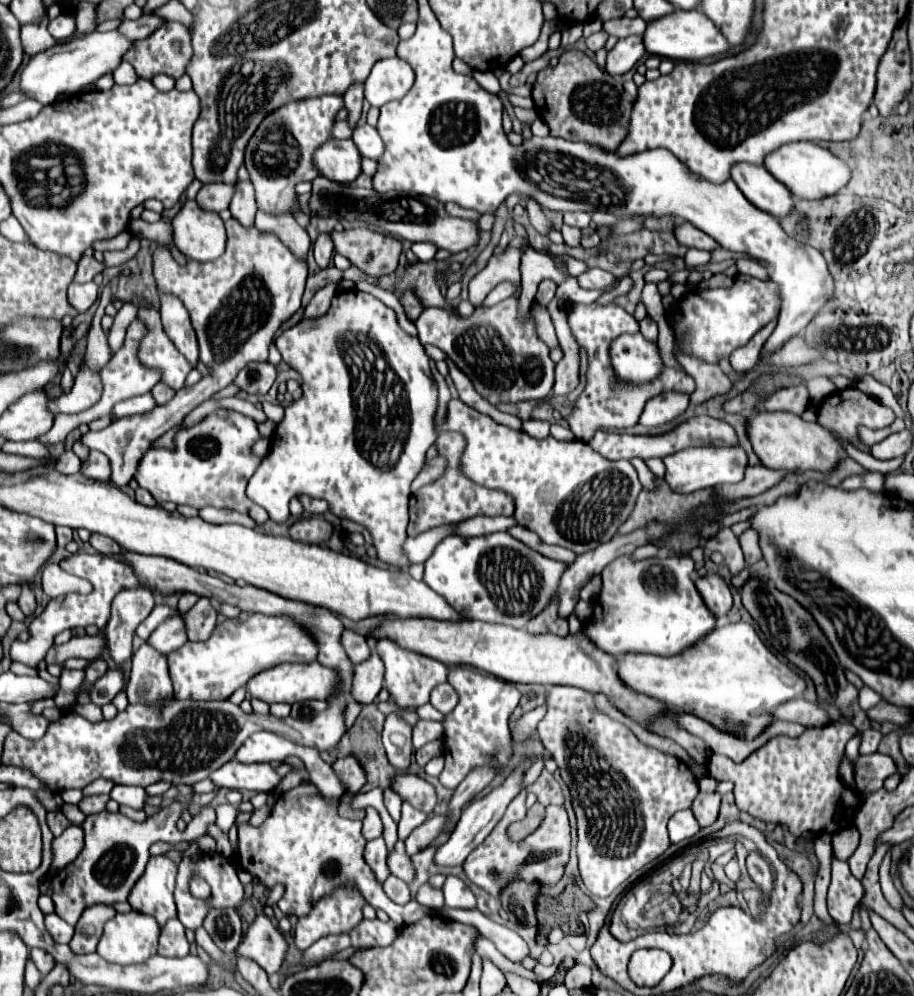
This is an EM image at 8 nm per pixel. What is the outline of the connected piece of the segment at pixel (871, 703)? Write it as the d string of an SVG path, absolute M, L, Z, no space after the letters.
M863 687L861 689L861 693L859 693L859 705L861 705L861 709L871 709L871 707L875 707L875 705L879 705L883 699L881 699L881 695L877 693L877 691L873 691L873 689L869 689L869 687Z

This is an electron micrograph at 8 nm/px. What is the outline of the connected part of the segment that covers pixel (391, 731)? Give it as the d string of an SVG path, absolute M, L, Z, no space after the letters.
M395 713L387 715L385 727L383 727L383 745L389 757L389 763L395 767L395 771L405 773L411 765L411 727L403 723L403 719L397 719Z

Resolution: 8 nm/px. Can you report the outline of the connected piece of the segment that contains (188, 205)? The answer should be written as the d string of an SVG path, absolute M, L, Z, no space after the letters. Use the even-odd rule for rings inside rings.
M185 201L173 217L175 247L191 261L213 261L225 253L225 225L217 213L203 211L195 201Z

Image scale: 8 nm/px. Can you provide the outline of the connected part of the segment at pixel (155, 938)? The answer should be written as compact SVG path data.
M139 911L131 913L117 913L103 931L103 937L97 945L97 953L111 961L111 963L145 963L149 957L157 955L157 945L159 945L159 925L151 915L143 915Z

